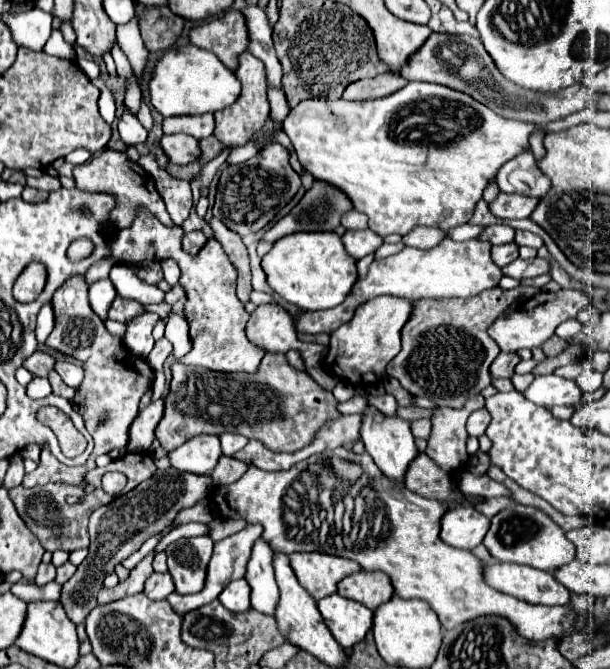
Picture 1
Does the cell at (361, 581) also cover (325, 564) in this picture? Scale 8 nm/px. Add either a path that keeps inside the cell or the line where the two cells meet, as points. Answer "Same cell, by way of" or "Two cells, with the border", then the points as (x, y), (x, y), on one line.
Two cells, with the border (337, 593), (338, 582), (346, 578), (346, 576), (351, 576), (352, 574), (359, 572), (361, 569)

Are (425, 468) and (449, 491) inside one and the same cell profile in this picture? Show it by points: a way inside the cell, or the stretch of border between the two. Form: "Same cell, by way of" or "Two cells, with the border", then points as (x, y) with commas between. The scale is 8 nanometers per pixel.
Same cell, by way of (445, 482)

